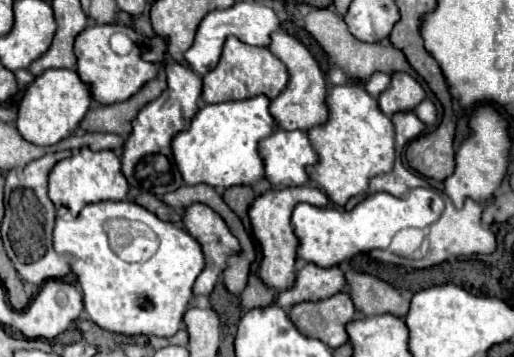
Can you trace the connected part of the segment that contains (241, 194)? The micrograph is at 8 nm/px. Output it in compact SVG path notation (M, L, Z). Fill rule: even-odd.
M232 186L228 190L224 190L222 194L224 202L228 202L230 210L244 222L246 230L250 232L250 220L248 220L248 206L250 202L256 198L254 190L250 186Z

